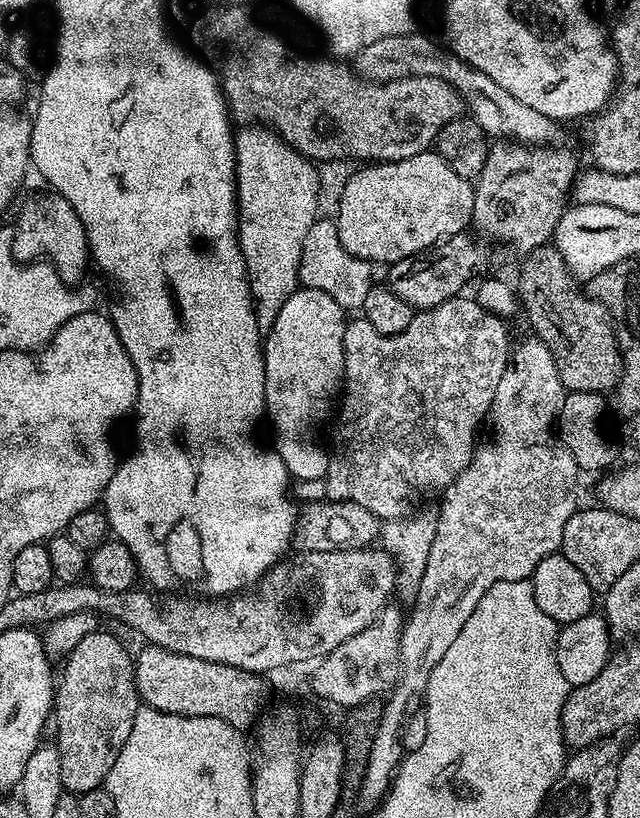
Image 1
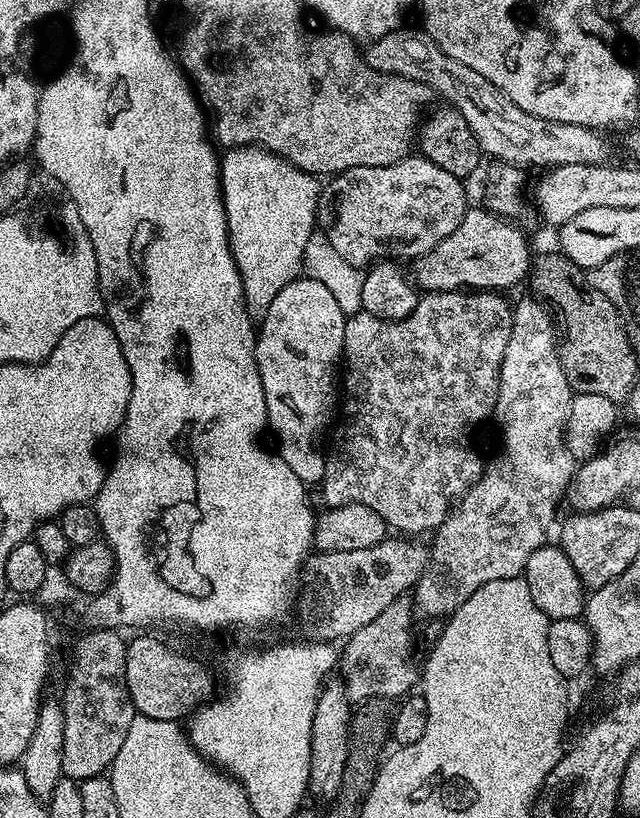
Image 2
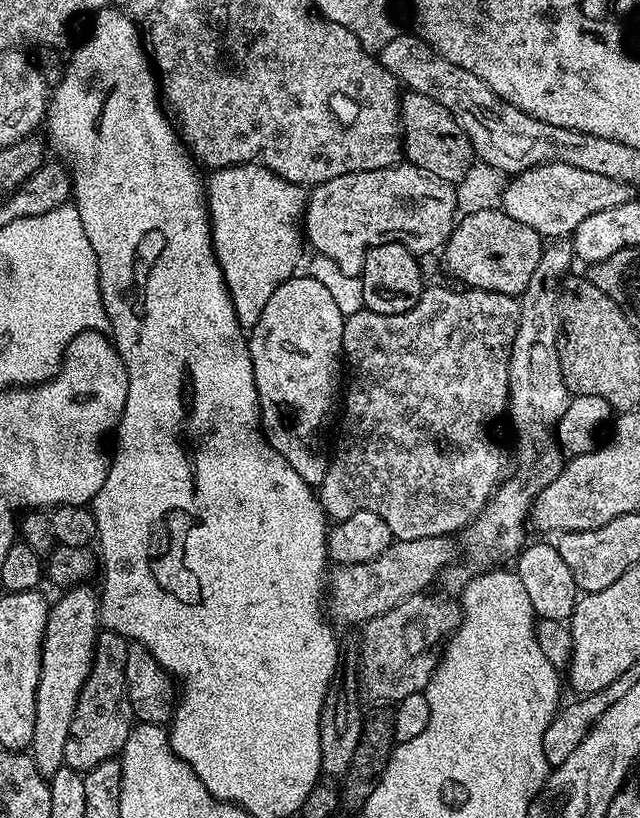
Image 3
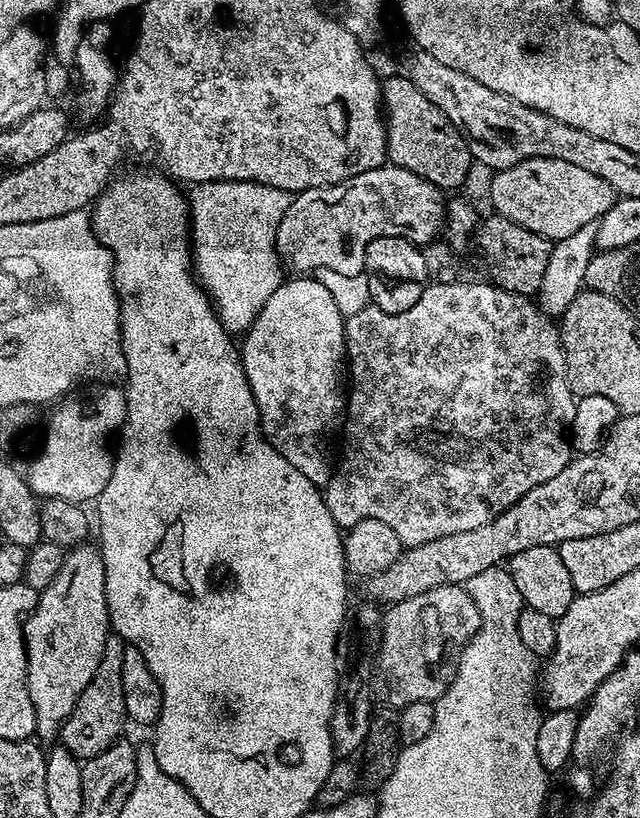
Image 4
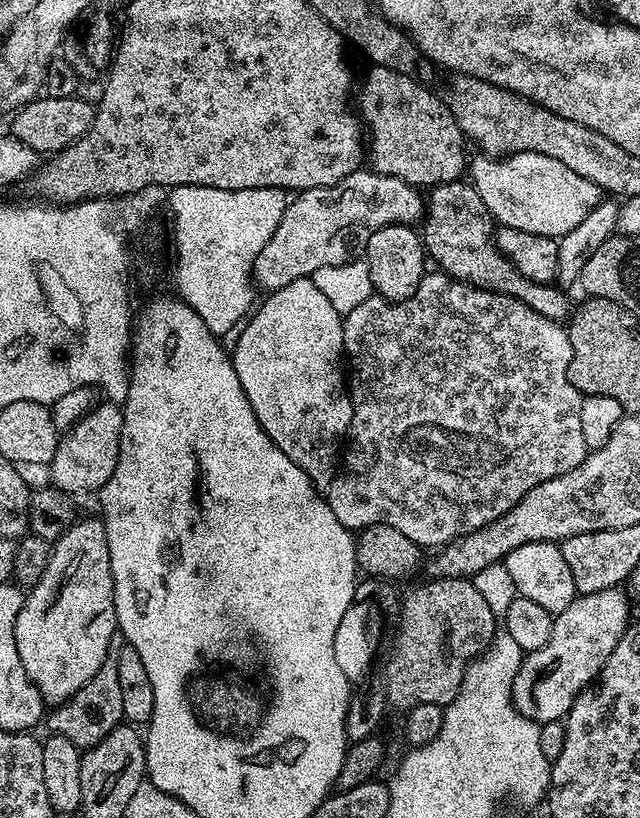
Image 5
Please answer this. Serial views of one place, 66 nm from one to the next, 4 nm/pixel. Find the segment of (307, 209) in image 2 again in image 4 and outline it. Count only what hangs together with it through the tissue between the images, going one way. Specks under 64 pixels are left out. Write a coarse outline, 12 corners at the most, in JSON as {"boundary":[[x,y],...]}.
{"boundary":[[253,180],[191,192],[194,275],[243,334],[286,279],[289,193]]}

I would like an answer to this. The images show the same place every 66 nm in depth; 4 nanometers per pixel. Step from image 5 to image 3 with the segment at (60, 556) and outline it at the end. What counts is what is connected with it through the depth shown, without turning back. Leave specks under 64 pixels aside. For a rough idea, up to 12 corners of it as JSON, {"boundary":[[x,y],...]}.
{"boundary":[[71,587],[49,609],[28,747],[64,766],[78,694],[100,633],[97,593]]}

